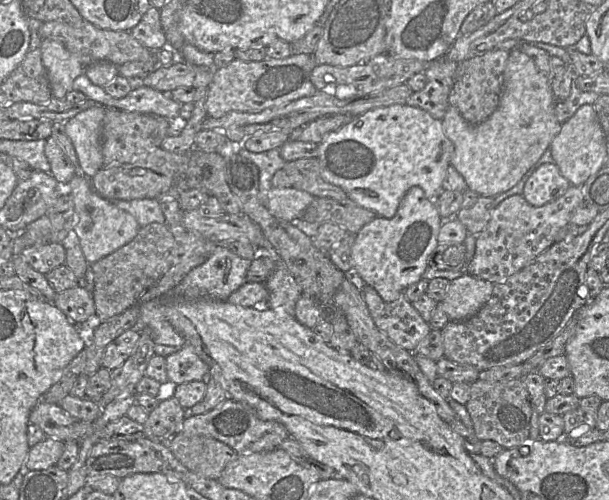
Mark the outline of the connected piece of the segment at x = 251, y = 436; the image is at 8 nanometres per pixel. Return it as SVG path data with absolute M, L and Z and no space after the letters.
M230 398L203 414L185 418L181 432L187 436L212 437L227 444L238 454L272 451L278 448L284 440L291 437L283 424L273 420L262 420L253 408Z

